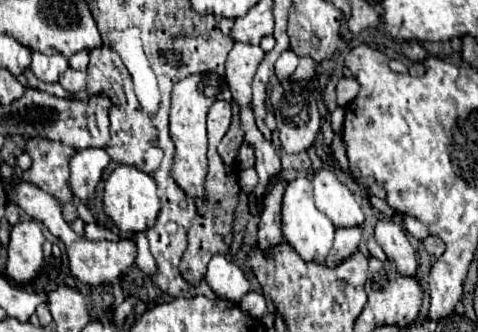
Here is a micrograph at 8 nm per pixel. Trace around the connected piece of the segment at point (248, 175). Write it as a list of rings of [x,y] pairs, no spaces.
[[[244,169],[244,171],[240,171],[240,173],[238,173],[238,183],[240,183],[240,189],[242,189],[246,195],[250,195],[252,189],[256,187],[256,183],[258,183],[256,171],[254,171],[254,169]]]

